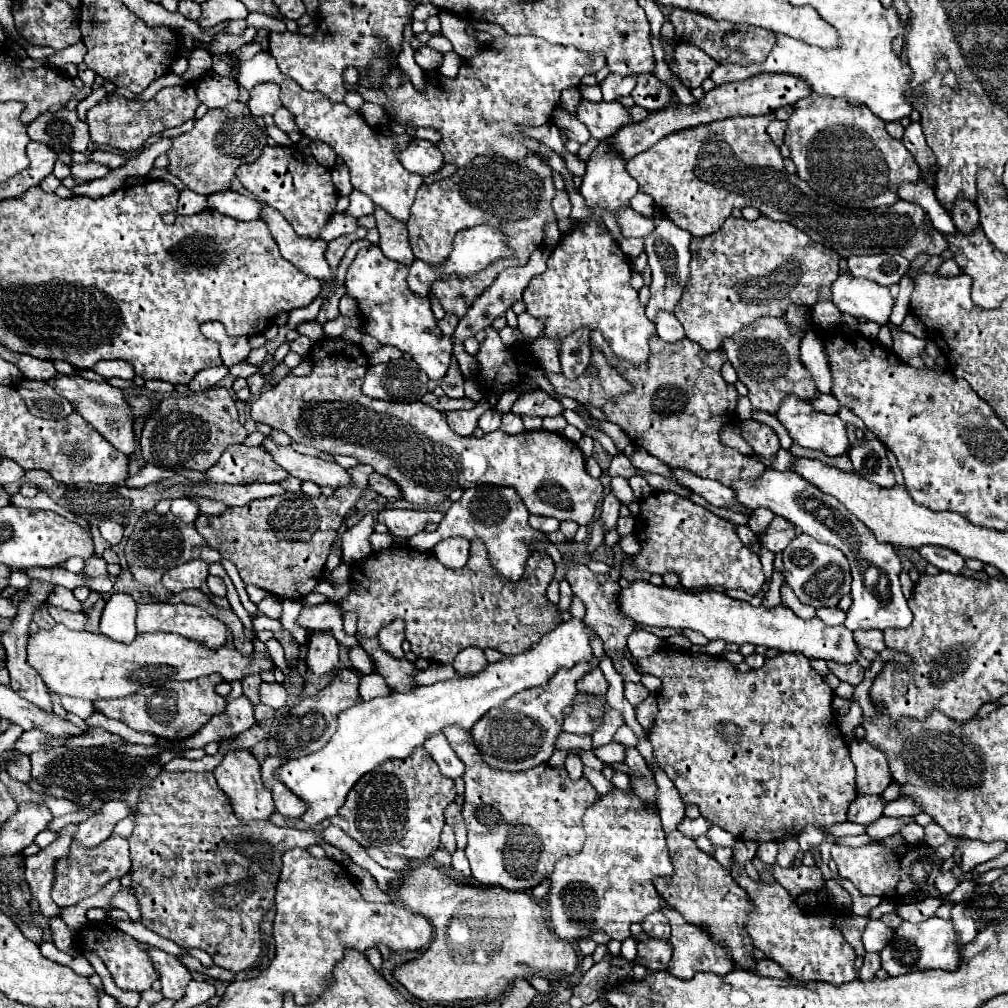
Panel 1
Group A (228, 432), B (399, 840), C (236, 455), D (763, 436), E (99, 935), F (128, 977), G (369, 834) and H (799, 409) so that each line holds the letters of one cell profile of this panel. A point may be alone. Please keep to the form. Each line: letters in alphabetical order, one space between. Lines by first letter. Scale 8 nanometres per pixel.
A
B G
C
D
E F
H

